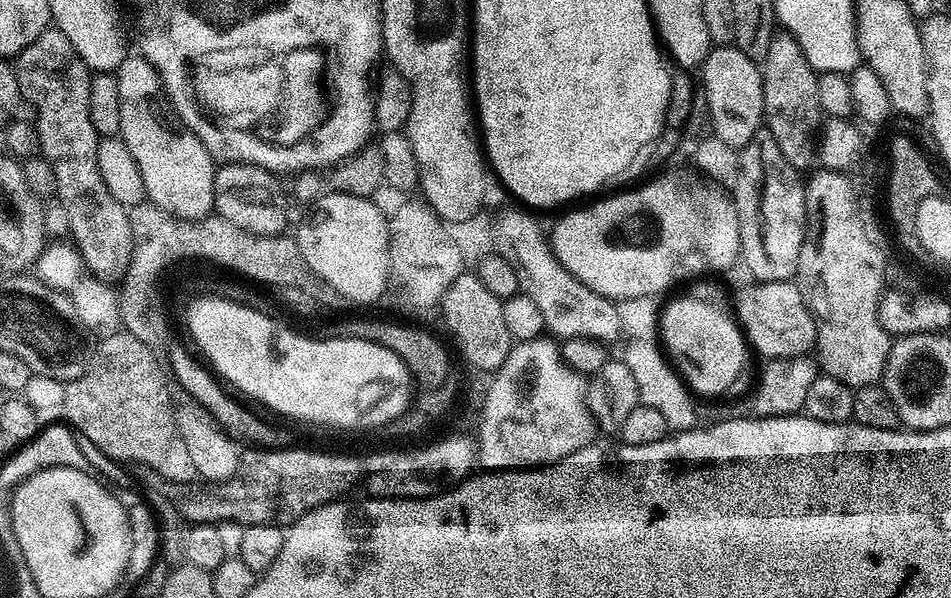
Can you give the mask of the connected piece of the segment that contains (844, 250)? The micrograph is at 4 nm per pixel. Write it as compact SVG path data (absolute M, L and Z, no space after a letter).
M813 171L813 176L807 177L804 186L806 226L794 283L816 321L814 352L823 375L838 378L838 382L855 390L881 383L892 349L893 337L889 336L887 330L878 322L880 298L886 291L886 288L880 285L881 255L866 227L865 217L860 216L858 208L854 206L851 179L843 171L819 171Z

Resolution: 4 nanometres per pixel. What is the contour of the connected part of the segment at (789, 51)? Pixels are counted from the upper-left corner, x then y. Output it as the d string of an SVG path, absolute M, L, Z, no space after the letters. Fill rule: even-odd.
M787 34L773 35L770 50L766 50L762 61L764 85L763 127L778 142L782 158L797 170L811 169L814 153L818 148L818 129L822 124L822 113L818 102L818 73L812 69L806 54L795 39Z

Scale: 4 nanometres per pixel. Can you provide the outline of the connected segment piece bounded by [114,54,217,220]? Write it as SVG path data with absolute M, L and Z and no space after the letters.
M129 54L116 67L114 75L118 82L118 98L122 98L122 126L119 137L126 142L126 150L130 150L134 162L138 162L145 197L162 210L187 220L199 220L201 216L209 215L214 208L212 199L217 165L206 146L202 146L200 139L180 121L179 114L173 110L156 68L143 54Z

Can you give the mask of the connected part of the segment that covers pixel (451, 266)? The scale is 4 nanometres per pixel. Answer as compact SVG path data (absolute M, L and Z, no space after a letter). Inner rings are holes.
M417 200L391 213L388 222L388 270L395 287L397 284L408 295L410 303L420 308L435 309L444 299L450 282L465 271L466 262L458 246L454 246L445 221L427 203Z

